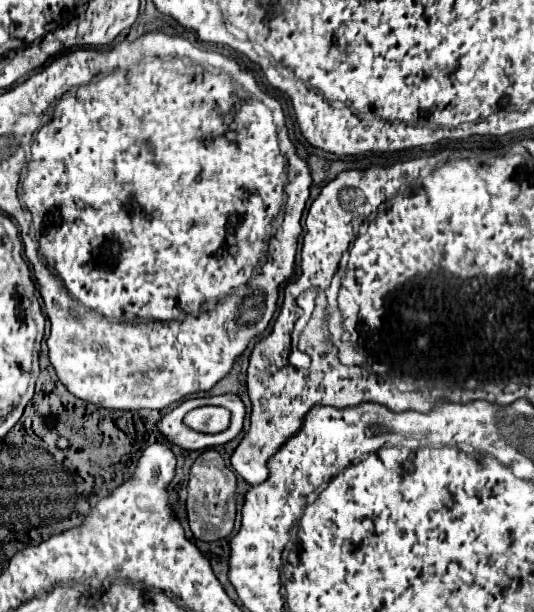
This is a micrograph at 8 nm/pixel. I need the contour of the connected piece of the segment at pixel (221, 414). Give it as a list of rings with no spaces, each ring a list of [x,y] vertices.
[[[204,406],[186,414],[184,422],[198,432],[222,432],[230,424],[230,412],[220,406]]]

